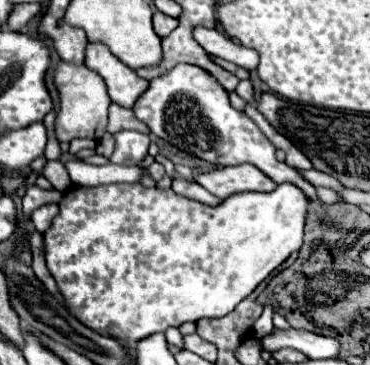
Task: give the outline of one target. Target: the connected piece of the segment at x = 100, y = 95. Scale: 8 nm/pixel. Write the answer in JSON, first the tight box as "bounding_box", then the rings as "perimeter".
{"bounding_box":[55,62,111,142],"perimeter":[[[63,62],[55,70],[55,86],[61,96],[61,106],[55,118],[57,140],[59,142],[71,142],[73,138],[101,140],[101,136],[107,132],[109,104],[111,104],[107,86],[101,80],[101,76],[97,76],[97,72],[89,70],[87,66],[73,66]]]}

